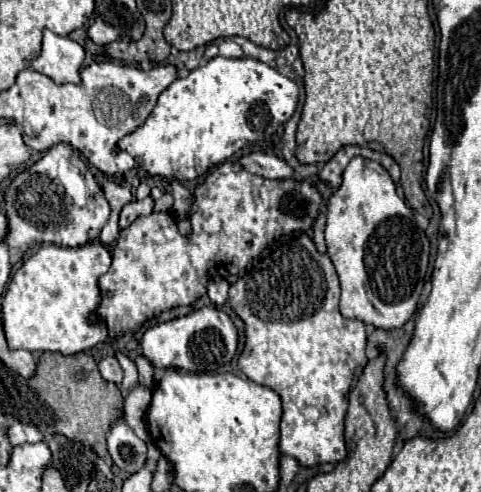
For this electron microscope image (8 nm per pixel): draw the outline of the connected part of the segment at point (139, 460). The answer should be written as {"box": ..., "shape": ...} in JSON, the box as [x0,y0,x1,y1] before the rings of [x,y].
{"box":[108,422,148,474],"shape":[[[116,422],[108,434],[108,452],[120,470],[134,474],[144,468],[148,448],[126,422]]]}

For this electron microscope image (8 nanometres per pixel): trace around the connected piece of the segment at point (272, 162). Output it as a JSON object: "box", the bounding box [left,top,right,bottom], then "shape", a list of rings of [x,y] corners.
{"box":[240,152,294,180],"shape":[[[250,152],[246,156],[240,158],[240,164],[252,172],[258,174],[262,178],[272,178],[272,180],[286,180],[286,178],[294,178],[294,170],[280,158],[274,154],[266,154],[266,152]]]}

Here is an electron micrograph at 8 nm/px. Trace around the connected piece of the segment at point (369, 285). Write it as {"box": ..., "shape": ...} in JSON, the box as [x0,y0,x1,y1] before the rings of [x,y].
{"box":[326,156,430,328],"shape":[[[354,156],[350,164],[344,168],[340,188],[328,198],[326,204],[326,246],[328,256],[332,258],[336,272],[342,284],[340,296],[340,312],[344,318],[356,318],[364,324],[372,324],[378,328],[400,328],[414,314],[422,290],[424,276],[430,258],[430,246],[424,230],[416,226],[414,212],[398,196],[396,184],[386,172],[386,168],[374,160]]]}

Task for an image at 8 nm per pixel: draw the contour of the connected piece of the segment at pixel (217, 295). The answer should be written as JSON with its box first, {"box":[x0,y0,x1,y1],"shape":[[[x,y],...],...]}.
{"box":[210,276,228,306],"shape":[[[218,276],[218,280],[210,282],[210,300],[216,306],[222,306],[226,302],[226,298],[228,298],[228,282]]]}

